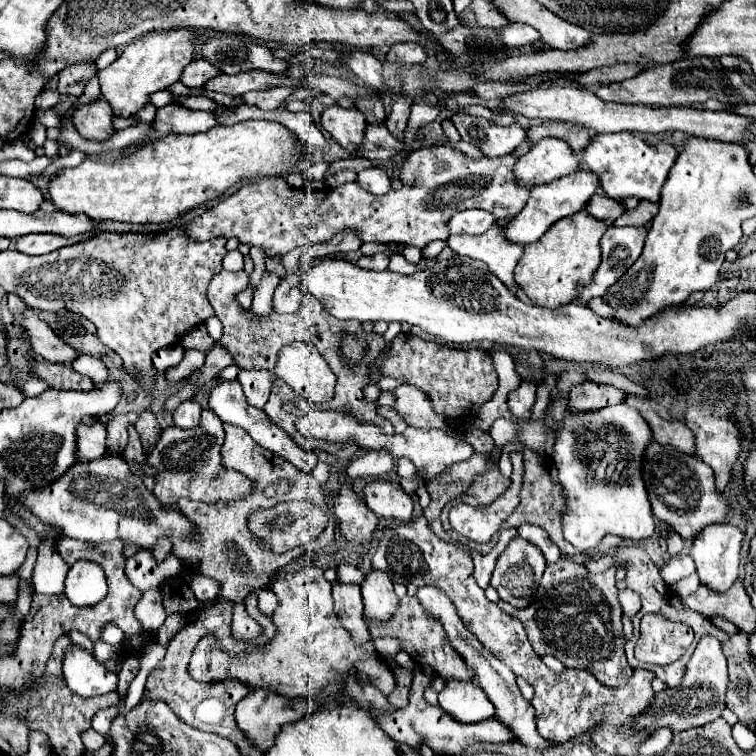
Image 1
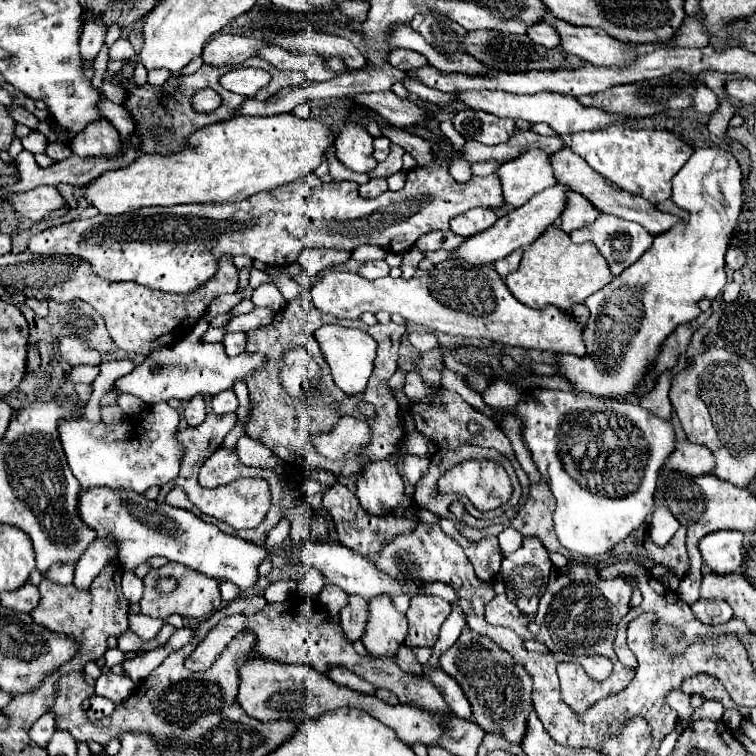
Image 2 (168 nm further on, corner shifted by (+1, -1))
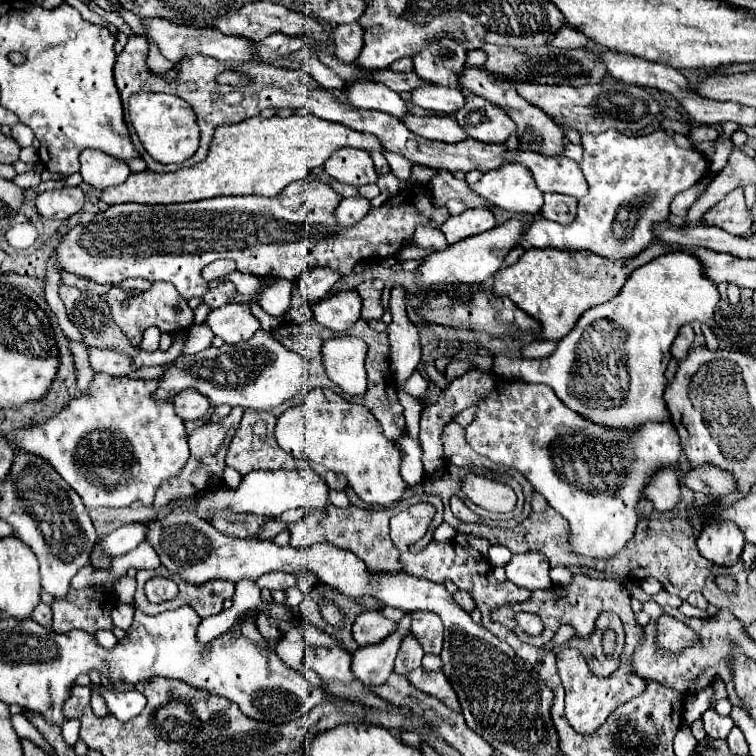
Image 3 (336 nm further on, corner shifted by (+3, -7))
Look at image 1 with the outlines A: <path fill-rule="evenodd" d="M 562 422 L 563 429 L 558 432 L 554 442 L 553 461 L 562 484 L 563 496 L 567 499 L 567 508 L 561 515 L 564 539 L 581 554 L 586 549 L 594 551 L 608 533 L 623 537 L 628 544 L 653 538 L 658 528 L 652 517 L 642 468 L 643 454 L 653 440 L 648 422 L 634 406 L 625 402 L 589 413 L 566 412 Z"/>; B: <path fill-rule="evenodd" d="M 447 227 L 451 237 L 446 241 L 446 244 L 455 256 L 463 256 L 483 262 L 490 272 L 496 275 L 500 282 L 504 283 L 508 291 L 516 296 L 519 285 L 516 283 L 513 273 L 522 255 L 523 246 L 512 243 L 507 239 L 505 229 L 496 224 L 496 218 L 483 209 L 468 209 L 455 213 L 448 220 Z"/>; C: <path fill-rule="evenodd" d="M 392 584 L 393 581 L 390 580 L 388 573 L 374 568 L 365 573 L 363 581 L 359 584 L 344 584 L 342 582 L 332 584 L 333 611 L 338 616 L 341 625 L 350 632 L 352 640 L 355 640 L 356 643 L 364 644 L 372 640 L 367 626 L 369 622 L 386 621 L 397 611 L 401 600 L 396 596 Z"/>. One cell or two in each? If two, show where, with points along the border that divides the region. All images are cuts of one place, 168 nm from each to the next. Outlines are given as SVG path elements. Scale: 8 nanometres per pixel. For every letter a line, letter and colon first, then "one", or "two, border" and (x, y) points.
A: one
B: two, border (495, 224), (480, 234), (459, 233), (451, 236)
C: two, border (359, 584), (363, 605), (363, 619), (366, 624)

